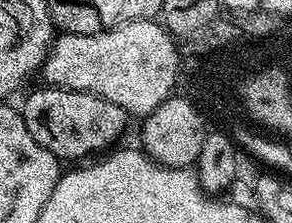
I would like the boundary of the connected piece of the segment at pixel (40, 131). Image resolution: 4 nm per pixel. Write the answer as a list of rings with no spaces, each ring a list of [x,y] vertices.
[[[40,88],[20,103],[19,110],[39,147],[53,153],[62,162],[77,163],[108,150],[114,144],[112,141],[125,129],[127,114],[107,99],[93,93],[80,93],[77,89]]]

